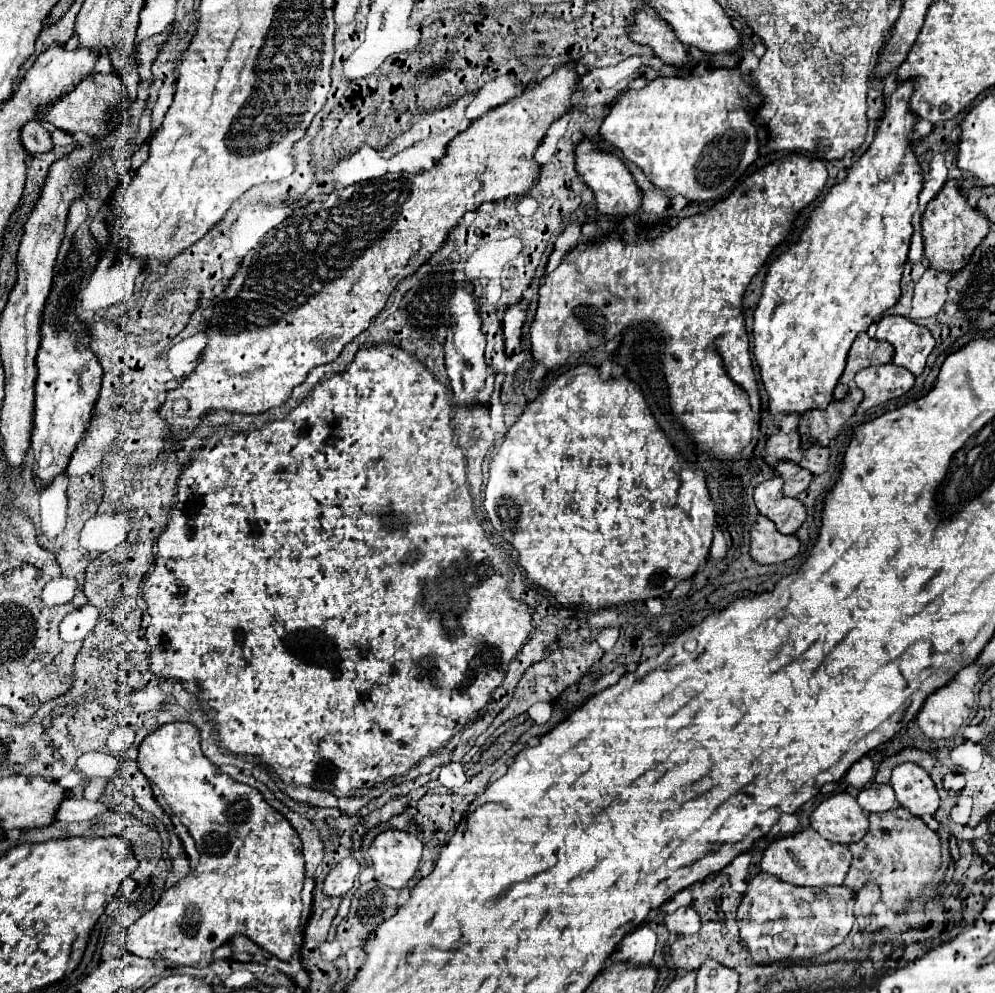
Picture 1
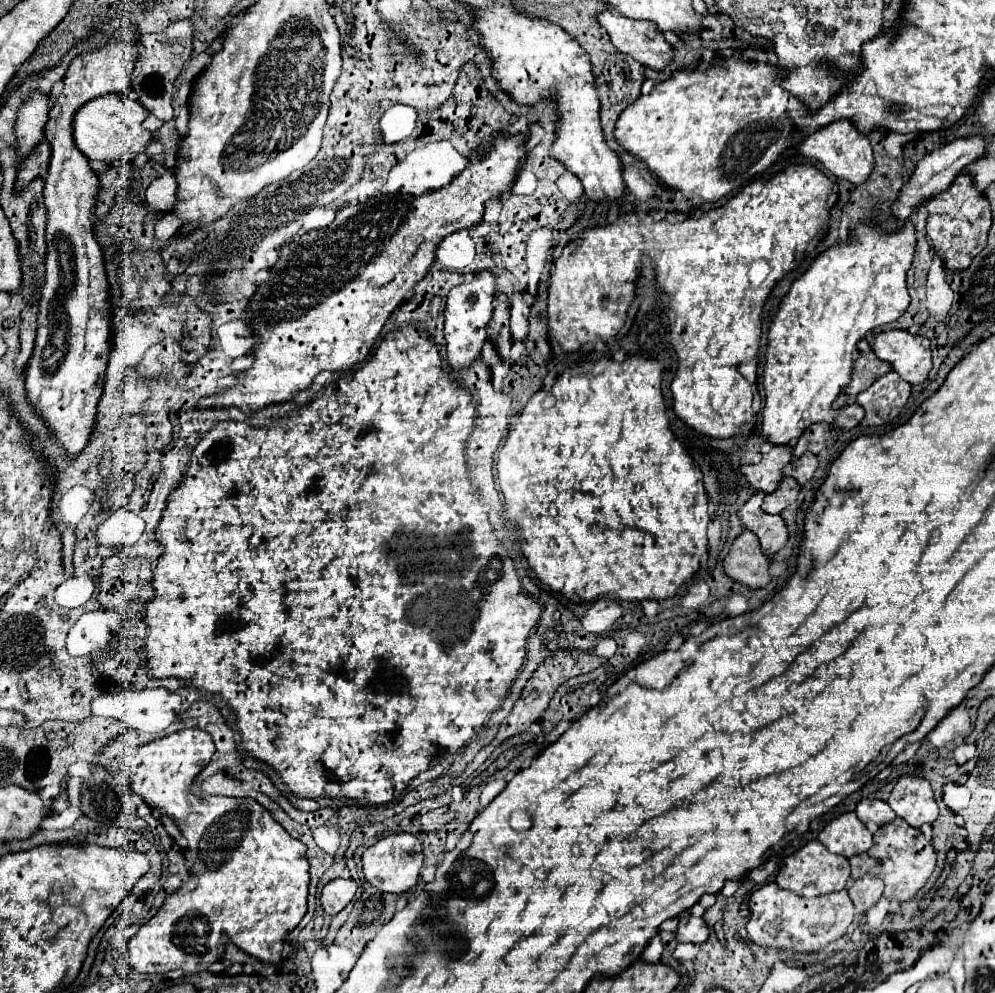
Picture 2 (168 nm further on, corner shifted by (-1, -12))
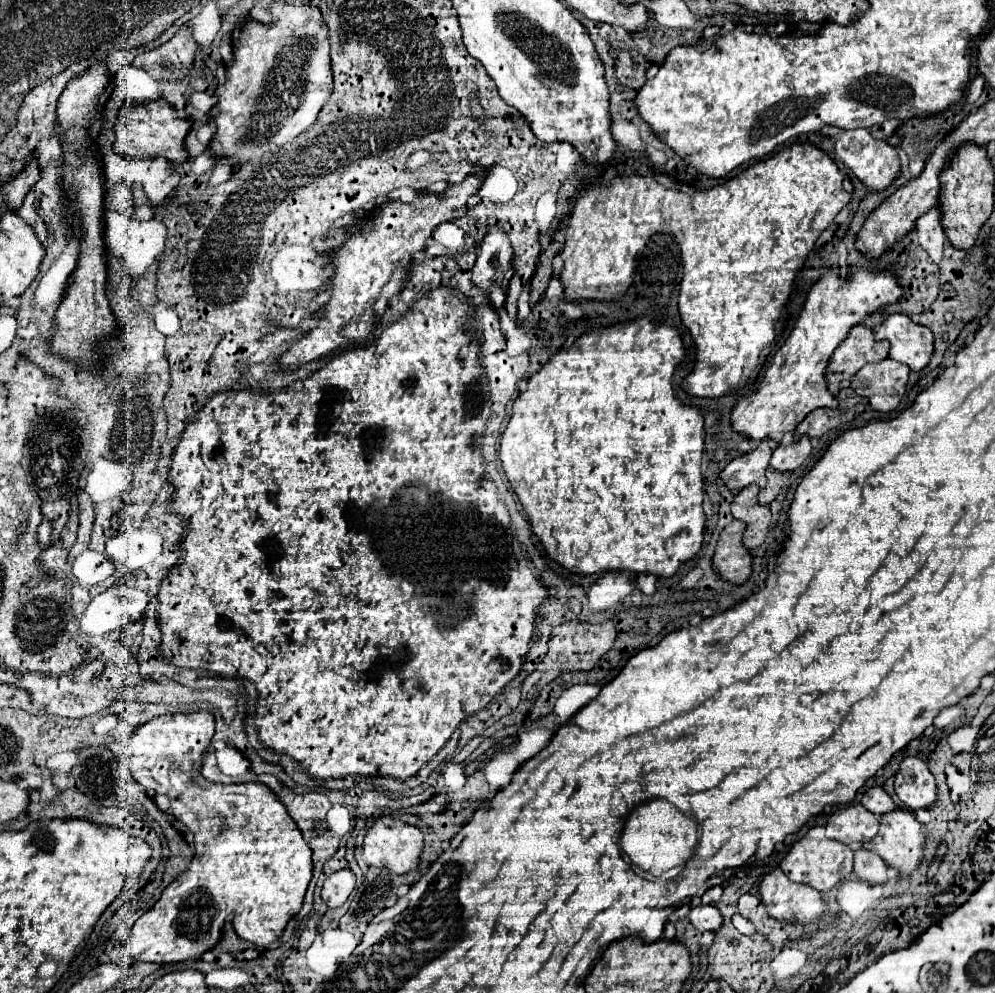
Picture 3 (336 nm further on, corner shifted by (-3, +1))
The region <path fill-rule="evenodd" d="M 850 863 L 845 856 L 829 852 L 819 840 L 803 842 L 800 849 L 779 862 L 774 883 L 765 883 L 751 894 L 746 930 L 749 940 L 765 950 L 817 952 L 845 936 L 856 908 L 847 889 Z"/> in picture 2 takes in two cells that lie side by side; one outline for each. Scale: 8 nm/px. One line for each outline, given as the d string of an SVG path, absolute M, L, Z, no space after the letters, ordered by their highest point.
M811 837L811 842L807 842L807 844L803 842L800 849L790 853L787 858L779 862L774 884L800 896L814 897L844 890L848 887L849 882L851 879L848 859L840 854L829 852L819 840Z
M765 883L751 894L746 908L750 910L746 930L749 940L765 950L795 950L817 952L845 936L851 926L856 908L848 889L821 896L805 897L779 888L774 883Z

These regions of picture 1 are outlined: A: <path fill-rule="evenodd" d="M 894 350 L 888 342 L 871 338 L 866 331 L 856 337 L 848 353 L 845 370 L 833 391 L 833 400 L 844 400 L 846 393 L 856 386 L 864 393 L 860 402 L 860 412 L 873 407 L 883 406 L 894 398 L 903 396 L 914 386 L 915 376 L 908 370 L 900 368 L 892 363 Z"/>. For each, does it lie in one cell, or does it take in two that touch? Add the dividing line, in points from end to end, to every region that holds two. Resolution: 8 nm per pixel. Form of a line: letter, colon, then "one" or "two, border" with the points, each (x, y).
A: two, border (891, 362), (864, 367), (853, 378), (854, 383)

